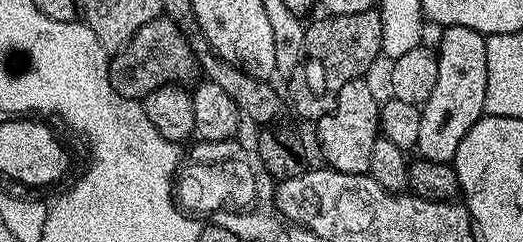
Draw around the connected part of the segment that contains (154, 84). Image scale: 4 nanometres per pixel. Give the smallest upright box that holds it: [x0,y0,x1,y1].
[109,17,198,101]

